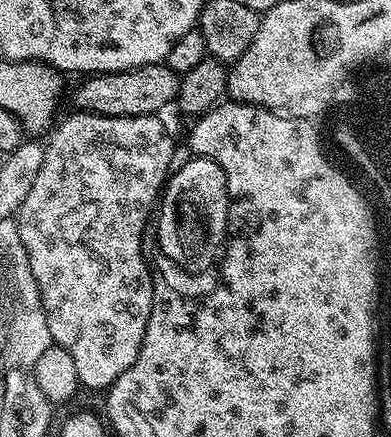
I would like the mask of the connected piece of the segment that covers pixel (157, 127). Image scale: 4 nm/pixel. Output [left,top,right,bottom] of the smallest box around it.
[17,112,177,391]

